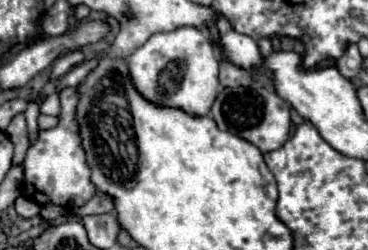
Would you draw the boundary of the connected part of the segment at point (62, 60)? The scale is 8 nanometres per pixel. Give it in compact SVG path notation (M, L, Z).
M79 50L71 51L55 60L52 66L50 80L58 79L70 69L84 60L84 55Z

